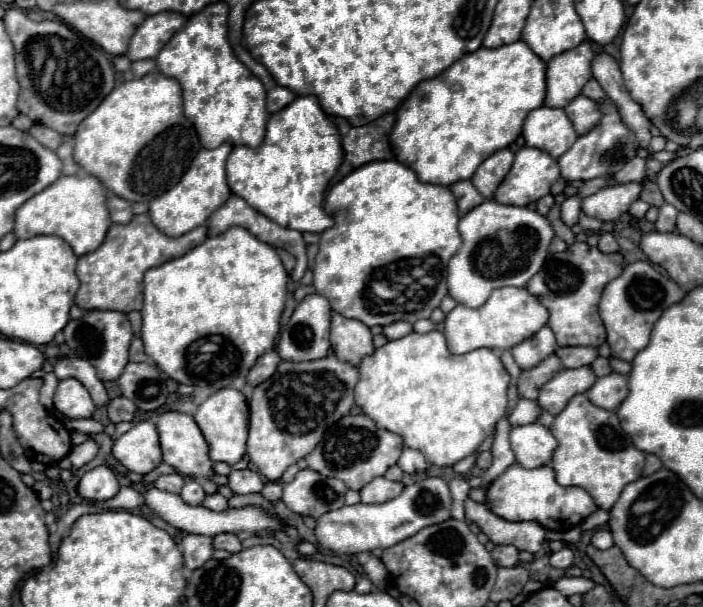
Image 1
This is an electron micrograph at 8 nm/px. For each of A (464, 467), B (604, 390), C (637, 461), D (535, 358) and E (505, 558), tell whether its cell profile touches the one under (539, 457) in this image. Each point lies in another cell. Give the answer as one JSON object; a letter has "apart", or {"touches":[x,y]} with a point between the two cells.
{"A":"apart","B":"apart","C":{"touches":[557,444]},"D":"apart","E":"apart"}

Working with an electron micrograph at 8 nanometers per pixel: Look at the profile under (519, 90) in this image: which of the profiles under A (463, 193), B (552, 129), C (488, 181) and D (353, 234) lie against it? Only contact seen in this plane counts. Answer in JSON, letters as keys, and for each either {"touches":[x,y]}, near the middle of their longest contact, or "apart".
{"A":{"touches":[459,180]},"B":{"touches":[527,116]},"C":{"touches":[487,157]},"D":{"touches":[417,174]}}

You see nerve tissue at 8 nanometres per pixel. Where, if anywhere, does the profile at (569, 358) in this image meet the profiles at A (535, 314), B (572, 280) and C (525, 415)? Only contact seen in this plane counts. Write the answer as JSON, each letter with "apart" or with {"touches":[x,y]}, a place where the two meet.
{"A":"apart","B":{"touches":[579,345]},"C":"apart"}

